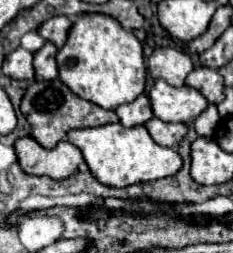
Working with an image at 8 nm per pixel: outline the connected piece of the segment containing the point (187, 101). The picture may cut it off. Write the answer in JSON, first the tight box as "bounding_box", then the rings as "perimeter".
{"bounding_box":[148,79,208,123],"perimeter":[[[162,79],[154,81],[148,97],[154,117],[168,123],[192,123],[208,107],[208,101],[200,91],[188,85],[172,87]]]}

